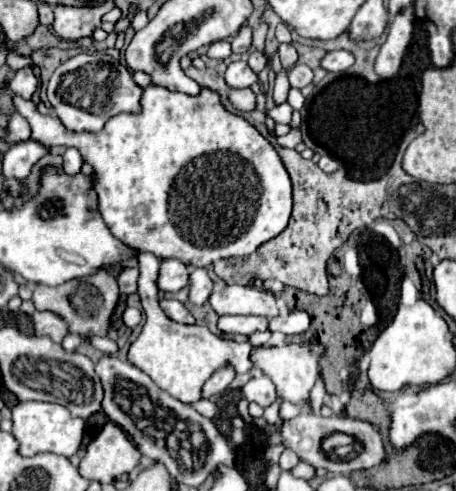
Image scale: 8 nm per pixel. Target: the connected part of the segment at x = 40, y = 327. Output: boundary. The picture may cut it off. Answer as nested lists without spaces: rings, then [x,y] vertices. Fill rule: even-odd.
[[[36,311],[32,315],[32,319],[34,319],[36,335],[48,335],[56,343],[62,343],[62,339],[68,333],[68,323],[64,321],[64,317],[56,315],[52,311]]]

